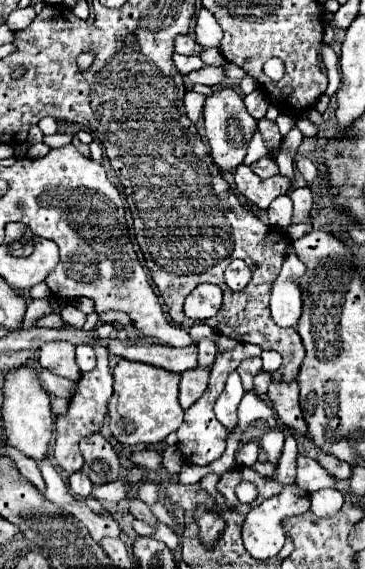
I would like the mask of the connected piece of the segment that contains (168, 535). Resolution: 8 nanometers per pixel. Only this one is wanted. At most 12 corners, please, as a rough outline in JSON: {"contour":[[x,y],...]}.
{"contour":[[157,522],[153,536],[169,550],[179,544],[177,534],[167,524]]}

